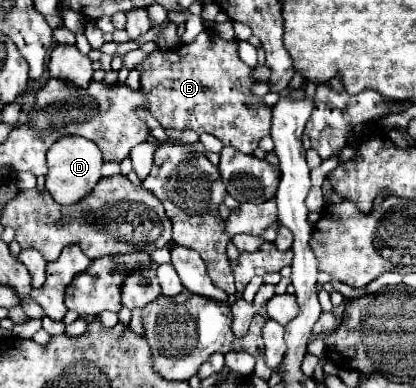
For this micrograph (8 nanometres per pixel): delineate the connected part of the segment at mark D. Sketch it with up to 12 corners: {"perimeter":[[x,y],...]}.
{"perimeter":[[67,136],[49,148],[47,192],[81,202],[101,178],[101,150]]}

